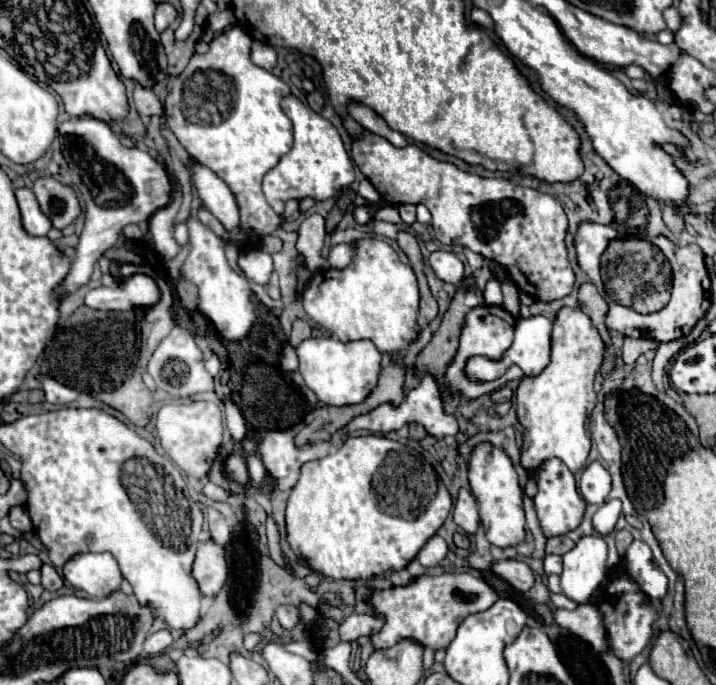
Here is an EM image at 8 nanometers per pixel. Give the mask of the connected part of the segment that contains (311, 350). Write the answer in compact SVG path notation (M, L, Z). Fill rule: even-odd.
M309 337L297 347L297 357L299 373L305 385L317 395L321 403L335 407L361 403L377 385L381 371L381 353L367 339L341 343L333 337Z

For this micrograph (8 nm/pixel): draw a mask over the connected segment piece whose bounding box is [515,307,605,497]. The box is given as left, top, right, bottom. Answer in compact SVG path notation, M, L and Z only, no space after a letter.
M563 307L557 319L561 319L561 333L553 333L551 363L537 377L523 377L515 391L517 417L519 423L527 429L527 433L523 435L521 463L529 471L529 497L533 497L537 491L533 469L539 467L541 461L559 457L573 473L577 473L577 469L585 465L591 449L587 419L597 405L593 381L603 365L605 343L591 319L581 313L579 307Z

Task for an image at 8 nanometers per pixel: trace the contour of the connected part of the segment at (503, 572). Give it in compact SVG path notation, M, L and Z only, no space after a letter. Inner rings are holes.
M503 559L491 565L491 571L511 583L517 591L529 591L533 587L533 571L527 563L517 559Z

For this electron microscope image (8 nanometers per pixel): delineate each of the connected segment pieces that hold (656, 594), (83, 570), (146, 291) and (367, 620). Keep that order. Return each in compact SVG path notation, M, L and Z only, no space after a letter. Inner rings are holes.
M633 541L625 553L625 571L651 599L661 599L667 595L667 577L661 569L651 567L651 561L653 555L649 545L643 541Z
M85 553L79 559L69 559L67 565L63 565L63 575L73 587L83 589L97 599L111 595L123 581L111 553Z
M131 275L117 287L91 289L85 305L103 311L131 311L135 307L153 307L159 301L159 287L149 275Z
M365 613L365 615L349 615L341 625L339 625L339 635L341 635L341 641L355 641L355 635L361 635L361 637L371 637L375 635L377 631L381 631L381 627L385 625L385 619L383 615L377 615L377 613Z

